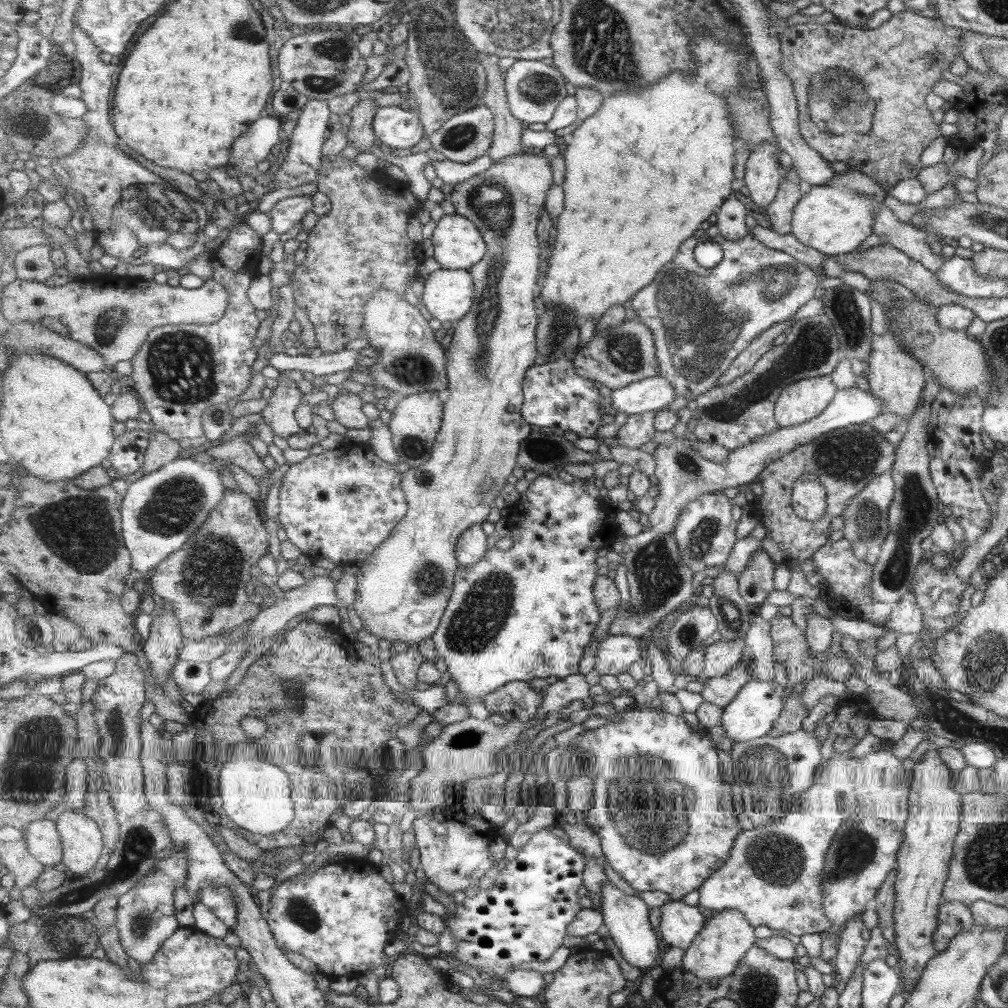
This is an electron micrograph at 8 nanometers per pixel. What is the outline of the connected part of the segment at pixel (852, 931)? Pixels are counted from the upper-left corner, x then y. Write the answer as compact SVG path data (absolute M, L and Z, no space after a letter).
M857 914L843 924L843 930L837 934L839 939L836 942L836 954L831 964L835 965L835 972L839 974L841 980L844 980L844 983L851 976L866 943L866 940L859 935L863 929L861 914Z

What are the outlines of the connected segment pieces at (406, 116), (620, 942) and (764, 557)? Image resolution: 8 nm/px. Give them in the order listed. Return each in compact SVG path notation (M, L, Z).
M399 106L380 108L374 120L374 129L381 144L391 149L410 149L426 138L420 116Z
M607 882L602 889L601 909L605 915L605 926L627 963L636 966L643 973L660 964L659 931L651 926L649 906L641 897L626 894L623 890L619 890L615 884Z
M765 549L755 550L750 558L750 565L738 576L741 596L755 610L767 600L770 592L775 590L773 575L777 564Z

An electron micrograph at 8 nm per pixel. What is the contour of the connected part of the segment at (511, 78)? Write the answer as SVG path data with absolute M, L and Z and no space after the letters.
M516 60L506 73L506 89L512 113L523 123L547 124L553 120L555 111L567 92L564 73L555 66L547 66L535 60Z

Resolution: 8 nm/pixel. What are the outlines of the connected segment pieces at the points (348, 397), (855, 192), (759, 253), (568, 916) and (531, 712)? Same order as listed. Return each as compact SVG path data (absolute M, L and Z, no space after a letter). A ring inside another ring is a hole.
M340 392L332 404L336 422L348 428L367 428L371 425L368 416L365 415L365 402L361 396L351 392Z
M850 166L846 172L833 175L825 184L805 188L792 212L791 235L823 255L838 258L855 252L872 233L874 210L884 202L886 195L885 188Z
M719 234L710 238L709 240L719 243L725 250L725 257L716 268L703 268L695 260L695 248L701 240L688 238L675 260L665 264L658 272L656 280L633 297L631 304L638 319L654 333L660 375L670 380L669 384L673 384L677 396L687 401L696 400L701 394L715 388L721 376L732 366L732 362L753 340L761 336L761 332L792 317L812 298L819 281L824 280L823 274L817 274L817 271L793 260L785 252L761 244L754 234L748 234L743 240L735 242L725 240Z
M552 825L546 828L535 832L528 843L523 845L517 854L517 856L509 863L505 865L504 870L497 876L497 880L495 886L493 888L487 888L480 890L475 896L466 897L462 903L456 904L456 909L454 913L449 911L445 911L446 915L444 916L444 921L451 934L454 936L456 940L456 949L454 952L450 954L449 959L460 965L468 965L470 967L474 967L479 972L486 971L490 972L492 968L495 966L507 967L507 966L519 966L519 964L523 964L523 962L535 962L538 960L541 962L545 962L545 960L549 960L553 954L555 954L555 950L557 948L561 948L563 946L563 942L565 942L565 936L568 934L569 925L577 918L577 915L582 911L581 908L581 897L579 897L579 890L584 888L584 877L585 877L585 858L583 855L576 849L573 848L569 842L563 840L562 838L557 838L552 833Z
M513 681L488 694L483 702L493 714L501 714L509 722L527 721L538 717L547 692L536 692L529 682Z

